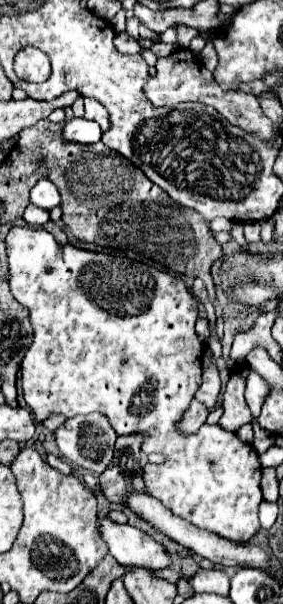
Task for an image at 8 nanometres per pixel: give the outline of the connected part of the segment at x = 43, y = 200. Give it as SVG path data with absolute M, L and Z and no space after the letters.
M40 179L30 191L30 203L40 207L40 209L50 211L50 209L60 205L60 193L58 193L58 189L56 189L56 185L52 181Z

